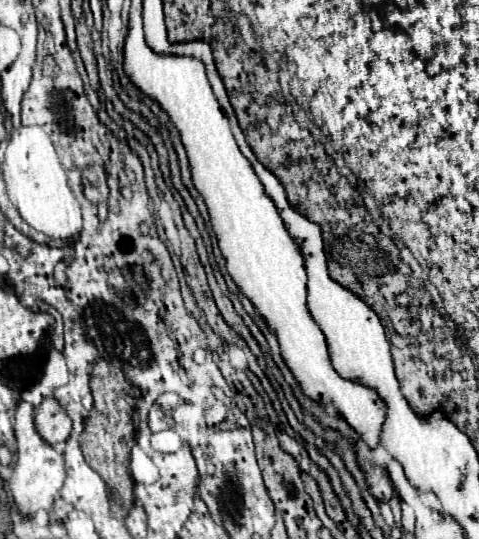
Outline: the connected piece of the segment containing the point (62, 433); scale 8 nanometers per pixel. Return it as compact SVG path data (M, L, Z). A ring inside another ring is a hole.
M53 396L43 398L43 402L35 408L35 426L39 428L43 440L47 440L51 446L65 442L73 428L69 414Z

